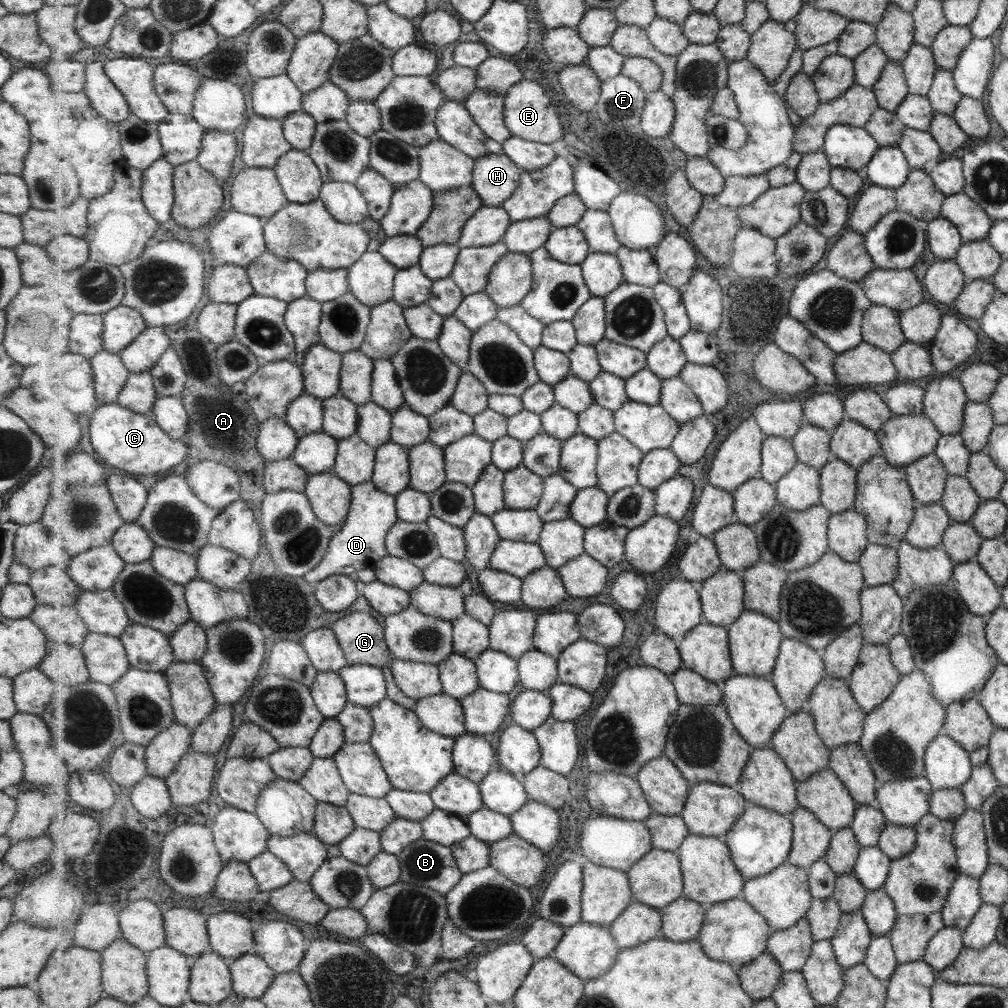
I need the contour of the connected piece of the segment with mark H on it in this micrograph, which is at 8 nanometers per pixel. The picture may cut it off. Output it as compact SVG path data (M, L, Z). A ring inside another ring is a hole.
M488 154L476 159L472 187L487 206L502 206L520 185L522 169L510 156Z

